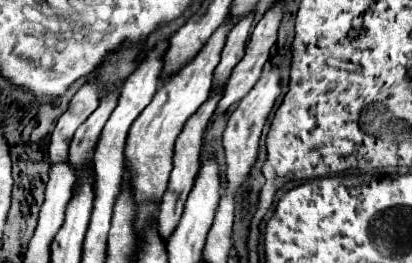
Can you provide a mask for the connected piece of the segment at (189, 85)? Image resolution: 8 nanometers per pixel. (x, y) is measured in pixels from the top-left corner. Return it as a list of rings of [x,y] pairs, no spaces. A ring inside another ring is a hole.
[[[228,16],[216,28],[216,34],[208,38],[208,44],[200,48],[198,56],[194,56],[176,76],[168,76],[168,80],[160,80],[160,86],[152,98],[152,102],[140,112],[140,116],[134,120],[128,140],[126,140],[126,150],[124,156],[128,160],[128,166],[132,170],[132,188],[134,188],[134,198],[138,202],[138,216],[136,216],[136,232],[138,232],[138,242],[142,236],[142,226],[158,214],[158,204],[160,198],[166,190],[166,182],[172,170],[172,148],[174,140],[180,134],[186,118],[206,100],[208,90],[212,86],[212,72],[216,64],[220,62],[220,52],[224,48],[224,40],[230,32],[232,24],[228,24]]]

